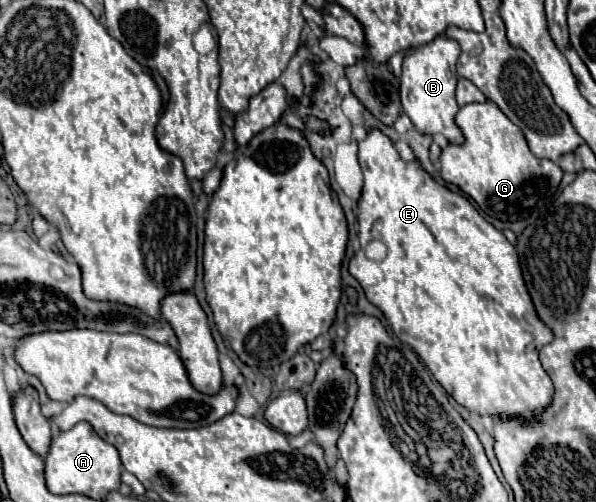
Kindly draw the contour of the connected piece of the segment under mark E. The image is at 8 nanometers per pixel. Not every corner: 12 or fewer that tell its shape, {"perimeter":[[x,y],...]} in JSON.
{"perimeter":[[381,130],[349,272],[461,406],[551,402],[515,246]]}

